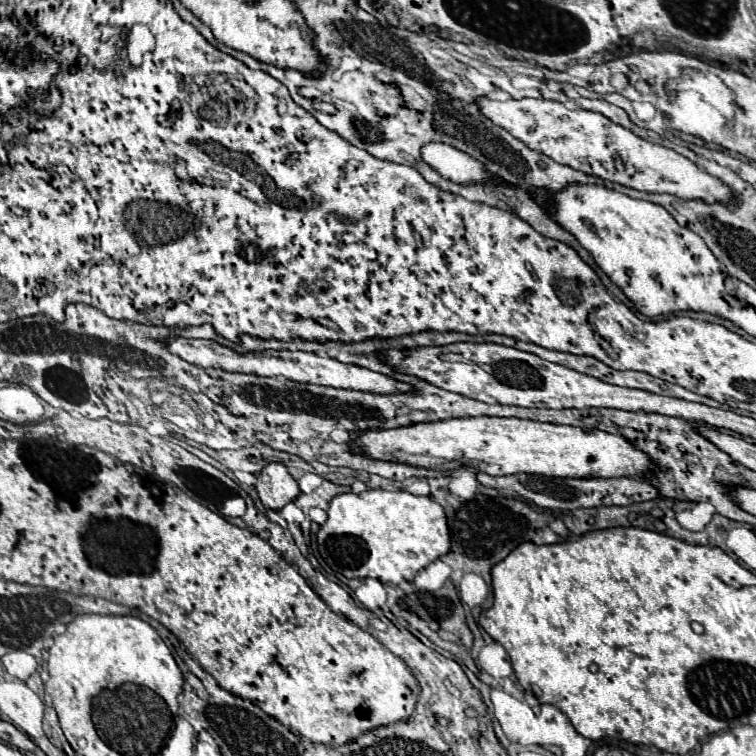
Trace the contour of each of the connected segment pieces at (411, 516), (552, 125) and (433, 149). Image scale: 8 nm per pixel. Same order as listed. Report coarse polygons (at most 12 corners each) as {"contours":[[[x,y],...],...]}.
{"contours":[[[339,494],[317,544],[345,578],[411,582],[449,552],[445,510]],[[481,96],[557,164],[645,192],[735,202],[685,156],[603,114]],[[425,144],[421,158],[459,184],[489,180],[481,162],[447,144]]]}

